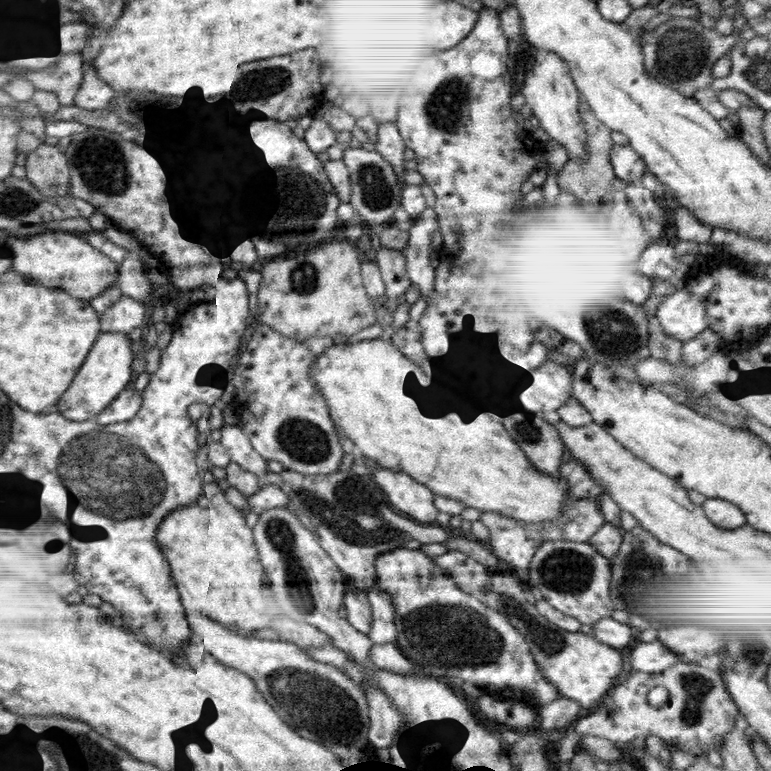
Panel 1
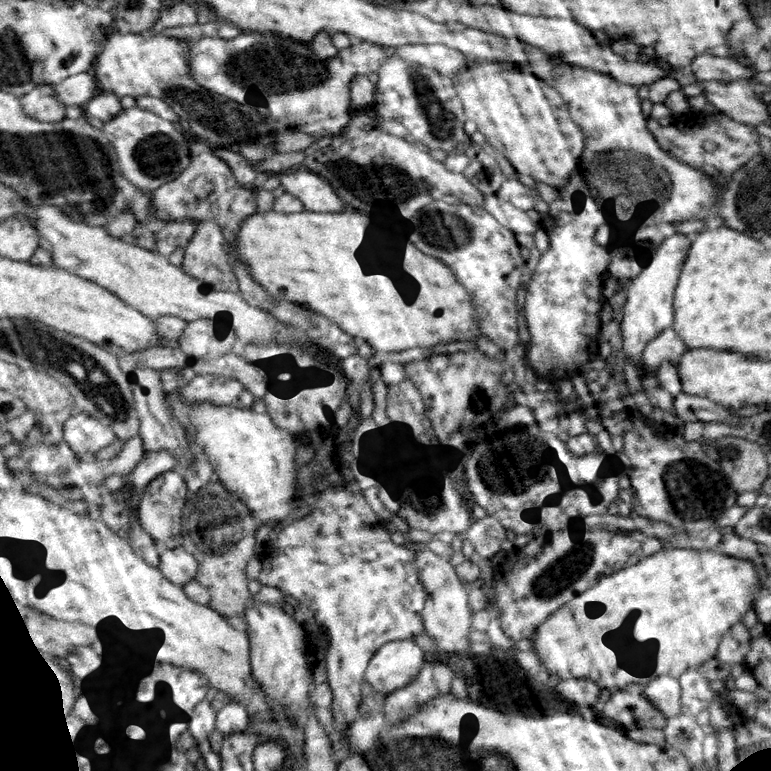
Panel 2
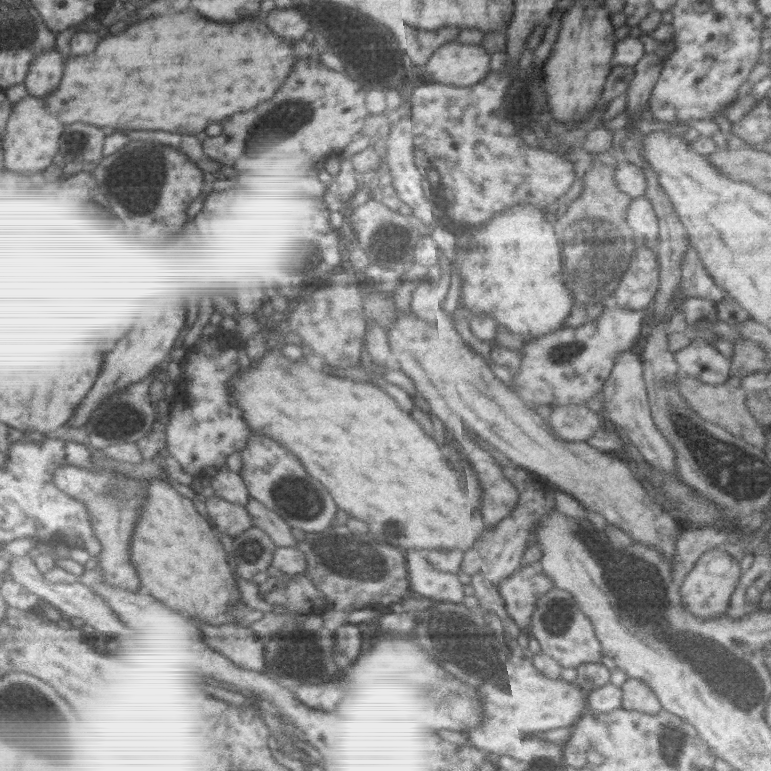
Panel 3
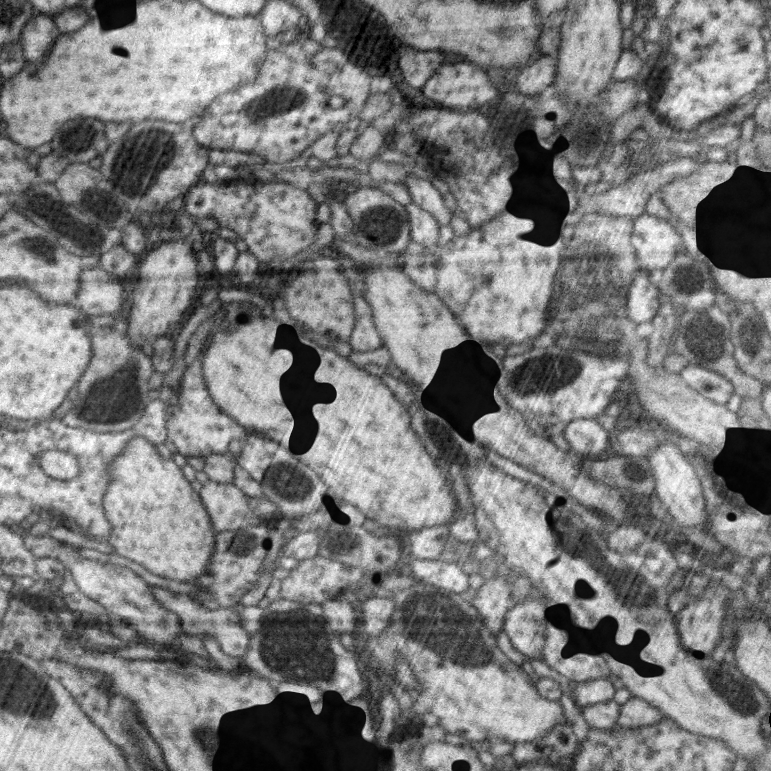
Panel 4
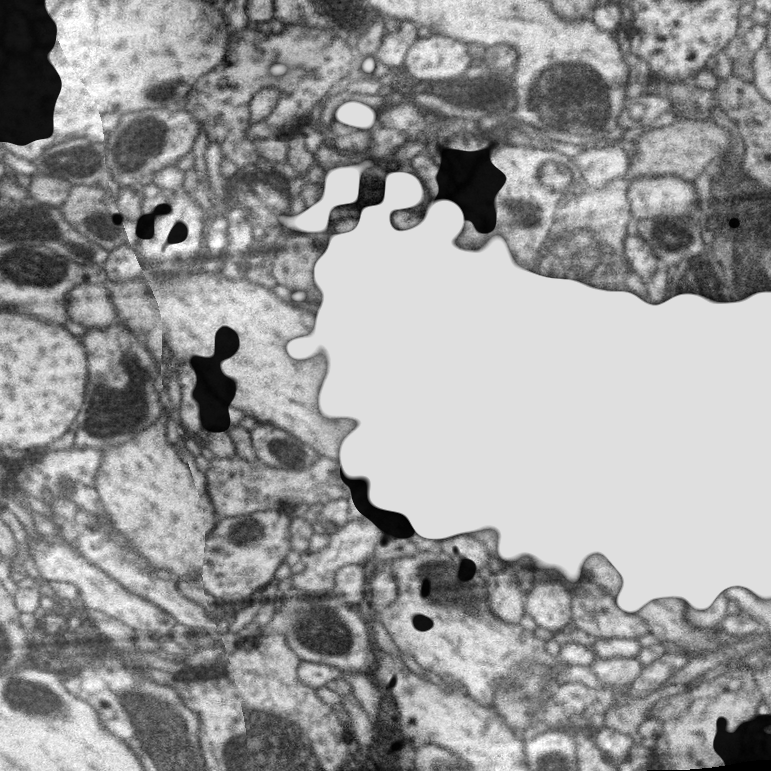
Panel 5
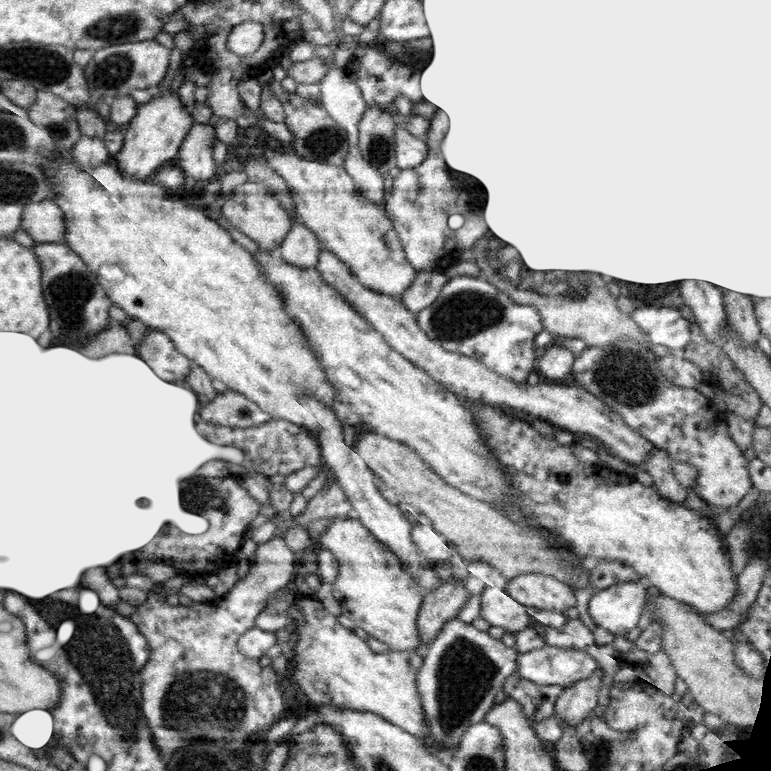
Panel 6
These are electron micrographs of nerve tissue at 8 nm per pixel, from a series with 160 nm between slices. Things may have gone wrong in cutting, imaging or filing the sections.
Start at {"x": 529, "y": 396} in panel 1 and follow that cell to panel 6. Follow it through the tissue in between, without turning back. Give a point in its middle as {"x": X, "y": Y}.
{"x": 555, "y": 363}

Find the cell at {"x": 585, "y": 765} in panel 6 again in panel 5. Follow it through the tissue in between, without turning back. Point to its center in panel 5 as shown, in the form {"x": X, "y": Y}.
{"x": 627, "y": 716}

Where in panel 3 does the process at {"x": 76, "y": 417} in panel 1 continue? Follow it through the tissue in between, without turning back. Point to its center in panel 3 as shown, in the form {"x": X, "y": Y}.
{"x": 161, "y": 318}

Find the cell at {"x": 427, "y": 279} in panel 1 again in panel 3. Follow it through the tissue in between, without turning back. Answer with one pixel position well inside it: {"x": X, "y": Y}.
{"x": 428, "y": 303}

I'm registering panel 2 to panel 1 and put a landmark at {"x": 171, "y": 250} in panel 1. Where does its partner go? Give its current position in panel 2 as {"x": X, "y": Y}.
{"x": 614, "y": 417}

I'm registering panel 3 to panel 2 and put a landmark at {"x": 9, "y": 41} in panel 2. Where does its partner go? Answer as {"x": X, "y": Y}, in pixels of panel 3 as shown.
{"x": 672, "y": 761}

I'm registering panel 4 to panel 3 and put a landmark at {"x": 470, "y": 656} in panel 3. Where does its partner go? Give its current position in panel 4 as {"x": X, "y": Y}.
{"x": 467, "y": 641}

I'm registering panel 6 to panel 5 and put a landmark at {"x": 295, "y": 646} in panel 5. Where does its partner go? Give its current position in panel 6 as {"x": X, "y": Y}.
{"x": 244, "y": 610}

